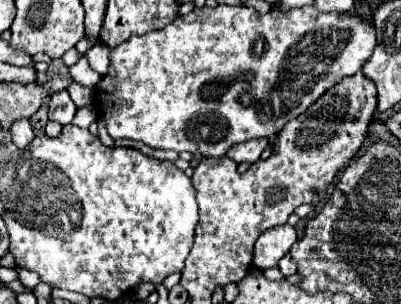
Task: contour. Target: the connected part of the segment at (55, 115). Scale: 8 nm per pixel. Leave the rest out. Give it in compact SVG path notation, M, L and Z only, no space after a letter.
M63 90L63 92L57 92L49 98L49 120L53 122L59 122L59 124L69 124L75 116L75 104L73 100L69 98L69 92Z

